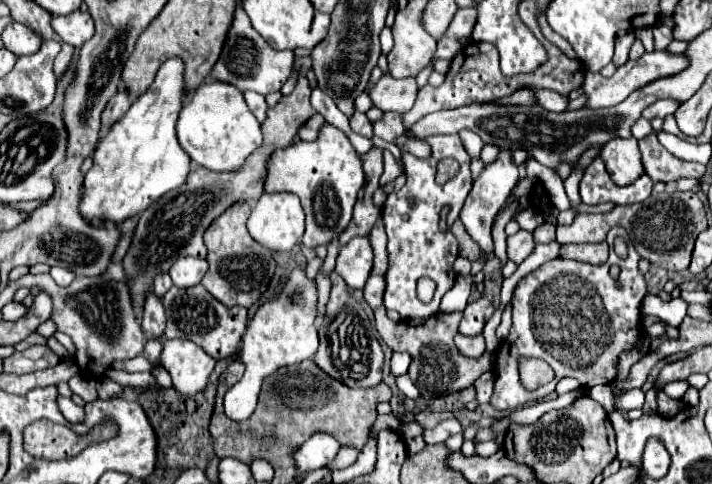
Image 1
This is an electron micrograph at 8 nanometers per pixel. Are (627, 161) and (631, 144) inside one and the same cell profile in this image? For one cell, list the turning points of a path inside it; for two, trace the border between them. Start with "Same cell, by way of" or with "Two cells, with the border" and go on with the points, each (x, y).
Same cell, by way of (630, 153)

